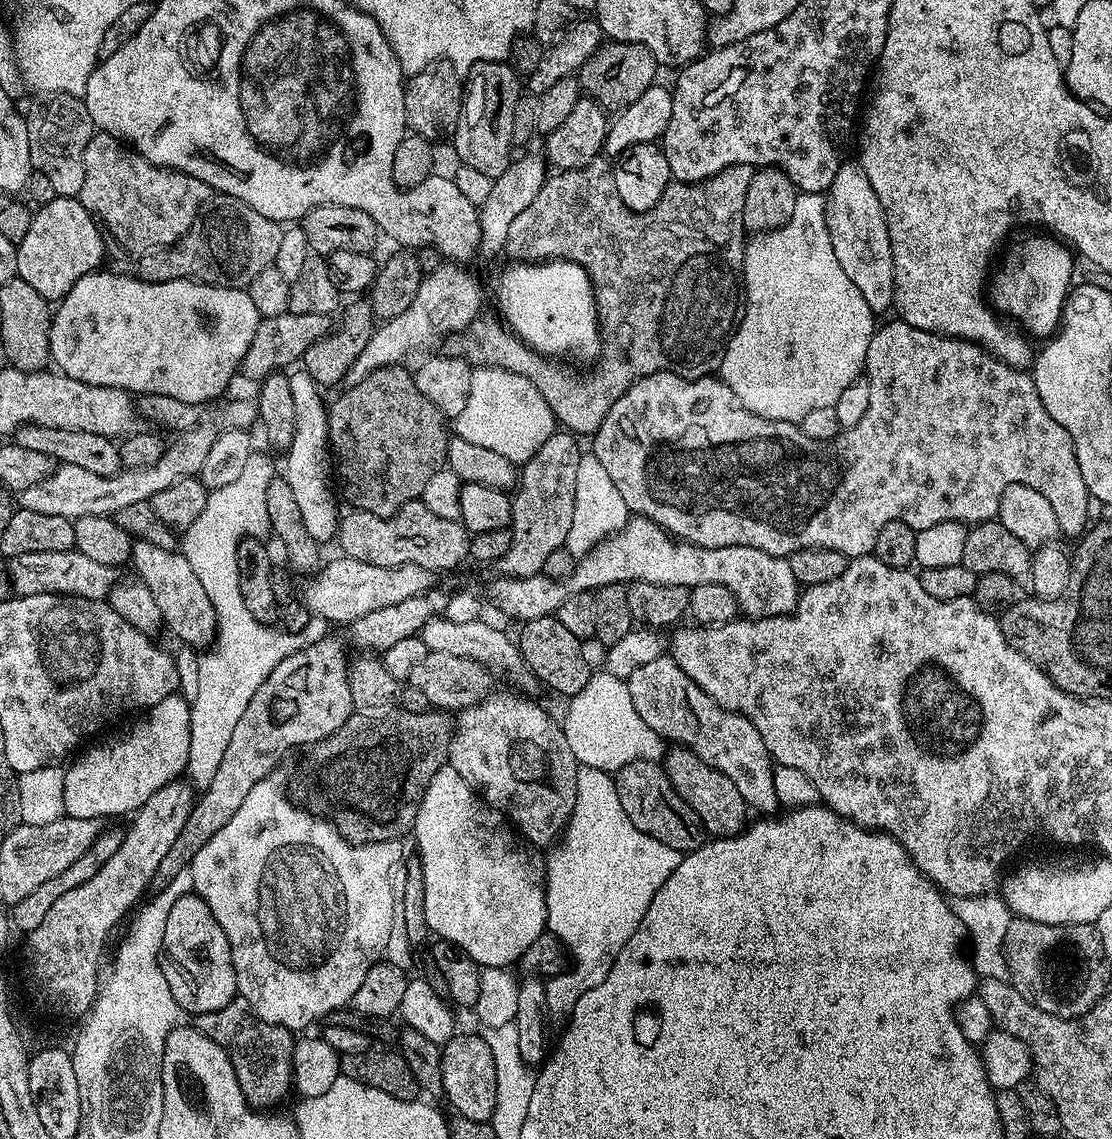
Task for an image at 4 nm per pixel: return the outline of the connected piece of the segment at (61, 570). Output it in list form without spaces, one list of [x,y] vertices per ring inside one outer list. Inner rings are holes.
[[[42,550],[39,554],[18,554],[7,561],[6,571],[11,591],[16,596],[58,594],[87,600],[107,601],[110,590],[118,583],[117,569],[93,562],[86,554],[70,550]]]

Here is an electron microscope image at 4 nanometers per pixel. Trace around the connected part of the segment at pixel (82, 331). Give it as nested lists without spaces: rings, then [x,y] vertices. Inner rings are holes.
[[[97,270],[86,274],[55,305],[52,318],[50,338],[50,360],[63,375],[80,380],[90,386],[117,388],[129,394],[166,394],[166,398],[178,398],[178,402],[194,402],[207,405],[208,400],[216,400],[228,388],[228,383],[240,372],[242,358],[246,358],[246,350],[250,350],[250,341],[254,338],[254,330],[258,330],[261,316],[258,314],[250,294],[242,288],[220,288],[217,284],[201,284],[199,280],[171,280],[170,282],[146,282],[135,274],[123,276],[120,272],[104,272]]]

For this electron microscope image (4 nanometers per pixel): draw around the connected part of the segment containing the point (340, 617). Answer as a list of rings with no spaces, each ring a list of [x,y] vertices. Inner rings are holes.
[[[341,555],[340,560],[332,560],[323,565],[315,576],[307,581],[302,599],[313,617],[321,616],[332,624],[351,626],[362,614],[370,610],[382,610],[382,606],[394,606],[406,602],[411,596],[422,596],[433,587],[433,573],[422,566],[403,564],[397,568],[374,566],[368,562],[358,562],[354,558]]]

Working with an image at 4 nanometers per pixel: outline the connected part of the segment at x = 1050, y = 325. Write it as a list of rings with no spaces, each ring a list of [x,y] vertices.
[[[1048,234],[1030,236],[1012,247],[1004,258],[1004,265],[991,277],[988,286],[988,296],[995,311],[1016,318],[1031,337],[1051,337],[1058,329],[1063,317],[1064,303],[1071,291],[1076,274],[1076,260],[1072,258],[1071,249],[1057,237]]]

